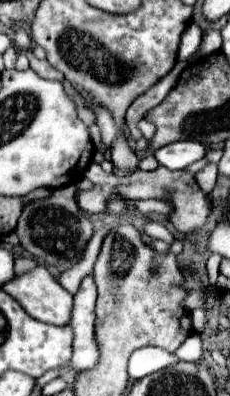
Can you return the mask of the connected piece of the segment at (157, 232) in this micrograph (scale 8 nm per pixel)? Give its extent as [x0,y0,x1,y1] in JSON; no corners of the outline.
[144,221,175,244]

